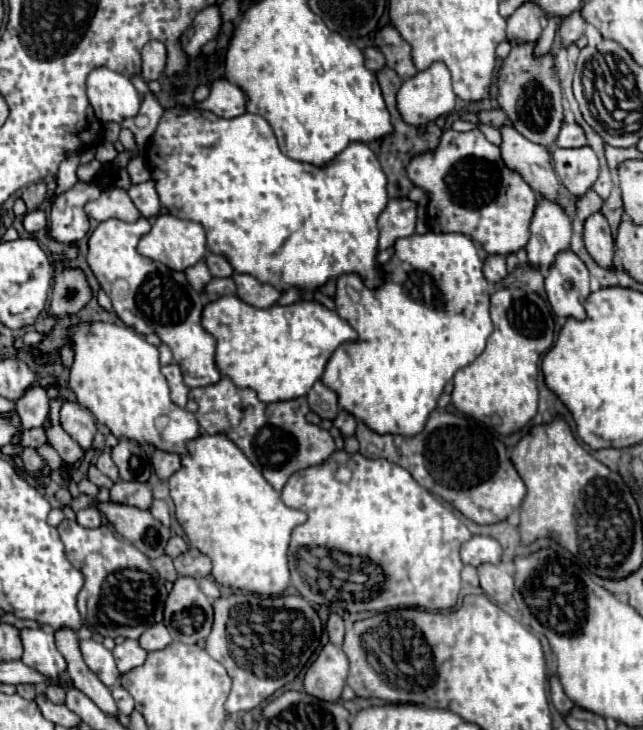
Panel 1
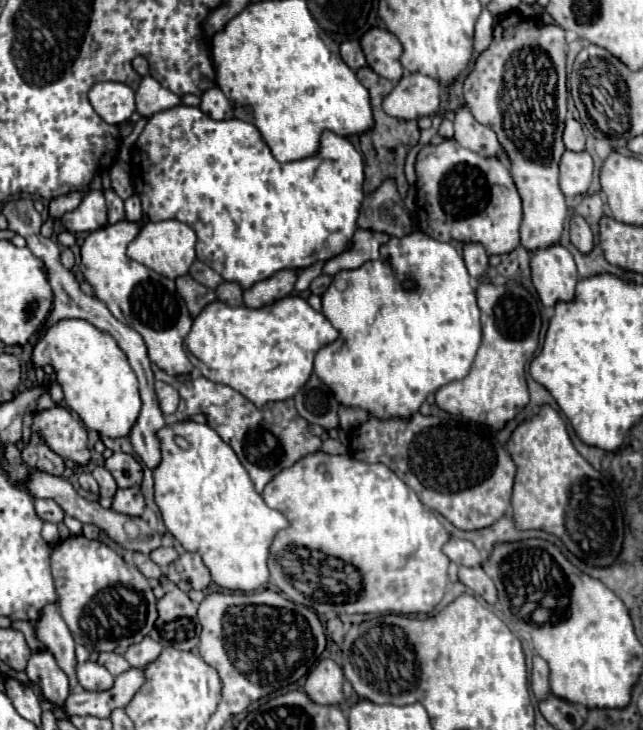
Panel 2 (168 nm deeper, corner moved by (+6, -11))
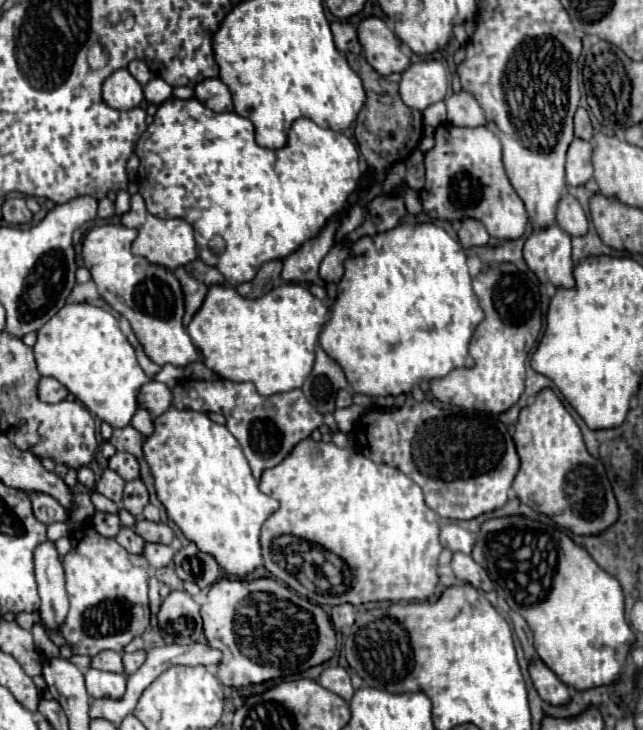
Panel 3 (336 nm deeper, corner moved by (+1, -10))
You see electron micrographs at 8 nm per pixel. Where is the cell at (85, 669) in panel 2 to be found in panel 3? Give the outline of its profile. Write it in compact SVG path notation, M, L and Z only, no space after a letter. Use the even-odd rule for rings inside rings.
M89 668L85 672L85 682L87 682L87 692L91 698L119 700L125 694L125 682L127 680L123 674L113 674L113 672Z

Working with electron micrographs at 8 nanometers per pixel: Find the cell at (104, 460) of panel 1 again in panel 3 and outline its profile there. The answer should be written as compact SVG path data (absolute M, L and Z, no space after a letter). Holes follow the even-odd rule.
M109 468L103 472L101 480L99 480L97 486L95 486L97 492L101 492L101 494L107 496L109 500L113 500L115 504L121 504L123 488L125 488L125 480L123 480L117 472L113 472L113 470L109 470Z

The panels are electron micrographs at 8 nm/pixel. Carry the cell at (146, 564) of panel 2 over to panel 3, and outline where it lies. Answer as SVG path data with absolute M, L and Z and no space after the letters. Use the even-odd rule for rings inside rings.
M121 526L121 530L119 530L119 534L115 536L115 540L127 550L127 552L131 552L131 554L141 554L143 552L143 538L133 530L133 528L125 528L125 526Z

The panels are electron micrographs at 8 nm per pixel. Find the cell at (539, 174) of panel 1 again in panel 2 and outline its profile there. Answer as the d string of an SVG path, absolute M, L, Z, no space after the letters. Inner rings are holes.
M468 107L458 109L456 119L454 119L454 131L456 131L454 139L462 147L466 147L466 149L470 149L470 151L474 151L474 153L478 153L482 157L506 155L504 147L498 143L498 137L494 135L494 131L490 127L486 127L486 125L480 125L472 117Z

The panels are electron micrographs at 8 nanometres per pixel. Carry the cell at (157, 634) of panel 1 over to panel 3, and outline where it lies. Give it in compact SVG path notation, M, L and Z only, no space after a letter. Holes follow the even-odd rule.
M139 650L139 652L133 652L133 654L123 654L123 668L125 668L125 674L131 676L133 672L139 670L139 666L145 662L145 650Z

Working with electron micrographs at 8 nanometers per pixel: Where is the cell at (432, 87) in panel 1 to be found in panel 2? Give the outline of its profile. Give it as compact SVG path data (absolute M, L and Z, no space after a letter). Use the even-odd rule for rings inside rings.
M406 73L384 99L384 111L396 119L422 119L440 111L440 85L428 75Z

